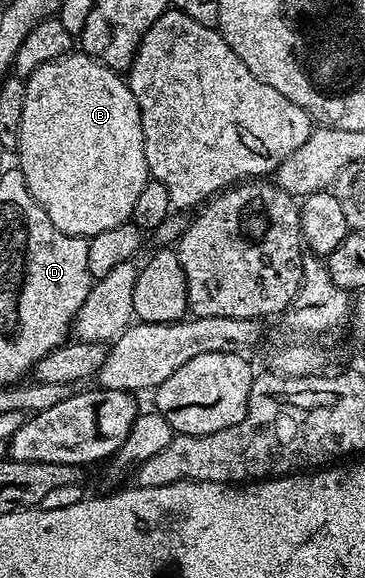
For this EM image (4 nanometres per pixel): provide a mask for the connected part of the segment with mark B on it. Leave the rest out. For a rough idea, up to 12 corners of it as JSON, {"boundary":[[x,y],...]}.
{"boundary":[[99,59],[25,80],[17,166],[48,221],[131,222],[140,105]]}

